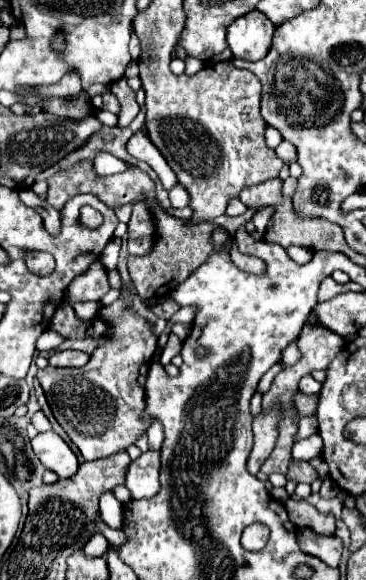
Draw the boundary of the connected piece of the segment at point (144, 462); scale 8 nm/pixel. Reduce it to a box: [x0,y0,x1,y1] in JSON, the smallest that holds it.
[125,450,159,498]

